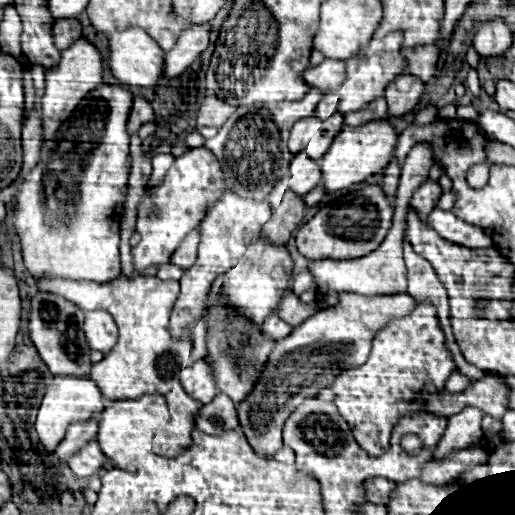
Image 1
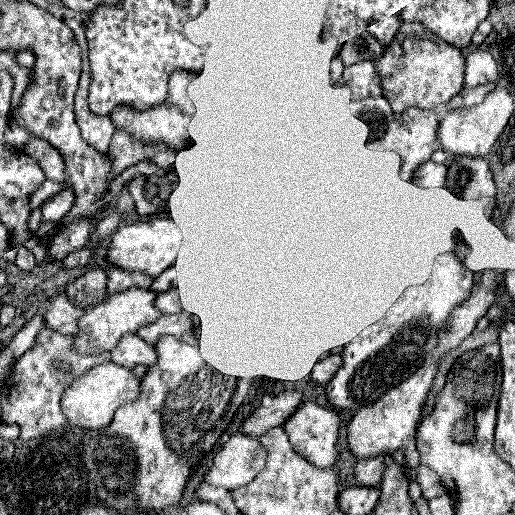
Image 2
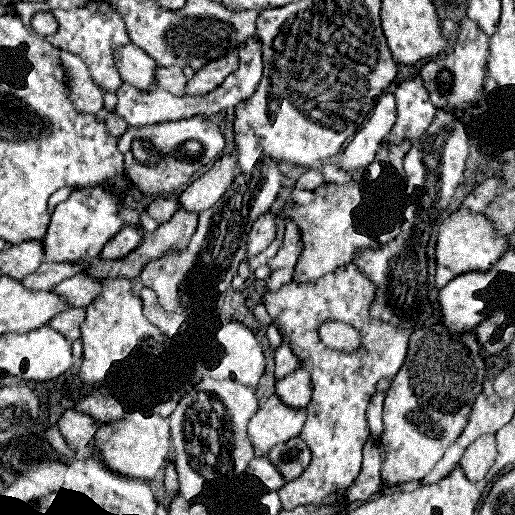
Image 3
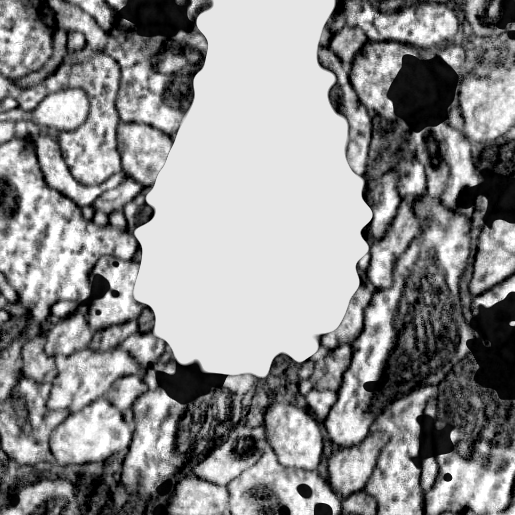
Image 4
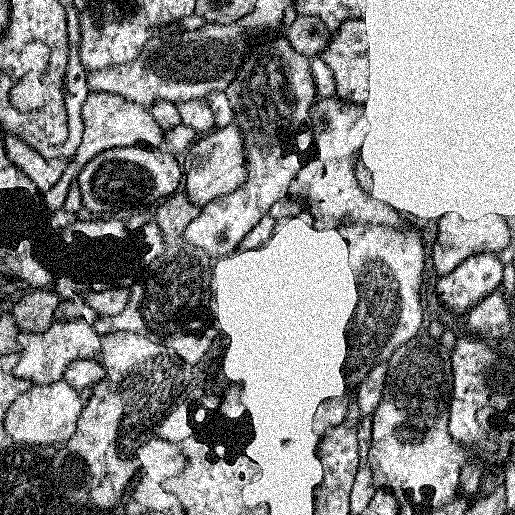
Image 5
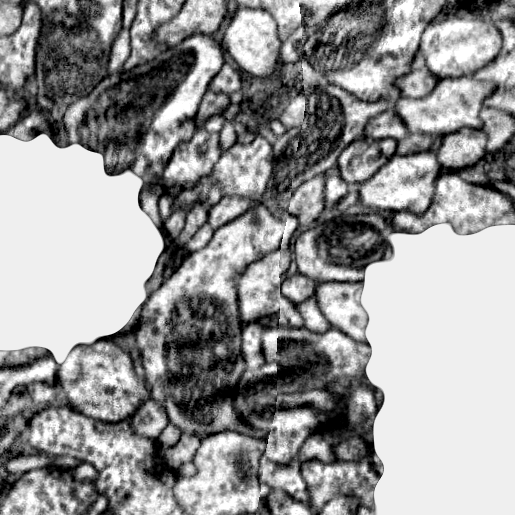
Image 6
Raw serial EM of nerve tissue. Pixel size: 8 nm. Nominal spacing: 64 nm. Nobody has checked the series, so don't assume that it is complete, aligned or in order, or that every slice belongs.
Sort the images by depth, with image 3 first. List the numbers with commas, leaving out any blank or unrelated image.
3, 4, 6, 5, 1, 2

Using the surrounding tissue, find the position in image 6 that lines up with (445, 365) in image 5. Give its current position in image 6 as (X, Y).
(43, 71)

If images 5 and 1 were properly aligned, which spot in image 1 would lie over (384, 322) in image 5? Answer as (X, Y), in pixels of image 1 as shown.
(45, 197)

